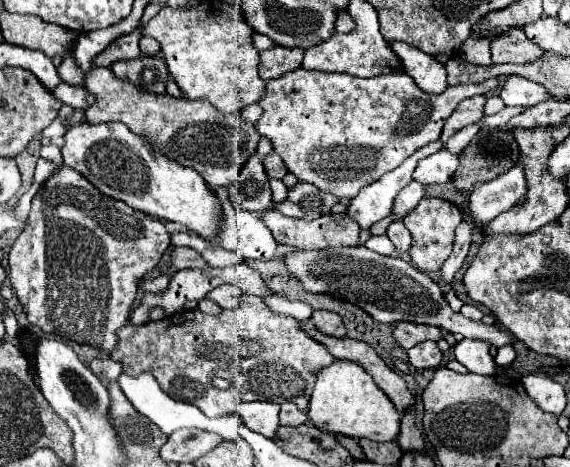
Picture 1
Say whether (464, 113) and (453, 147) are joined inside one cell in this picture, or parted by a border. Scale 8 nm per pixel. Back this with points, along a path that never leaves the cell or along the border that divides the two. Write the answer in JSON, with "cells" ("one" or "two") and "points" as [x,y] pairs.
{"cells":"two","points":[[445,146],[448,142],[448,139],[450,139],[450,137],[452,137],[454,133],[460,131],[460,129],[463,129],[468,125],[479,124]]}

